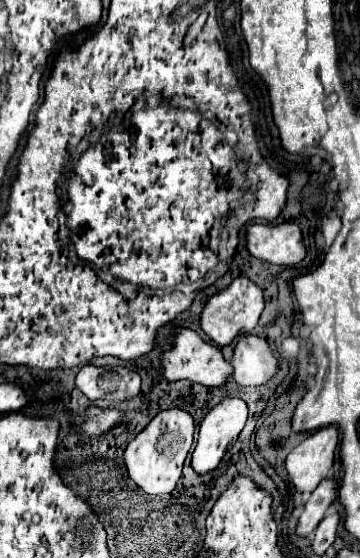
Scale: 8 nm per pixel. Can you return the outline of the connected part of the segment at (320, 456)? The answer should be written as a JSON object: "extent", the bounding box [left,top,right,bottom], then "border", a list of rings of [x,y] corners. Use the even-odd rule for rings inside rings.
{"extent":[286,425,338,493],"border":[[[328,425],[314,431],[298,447],[292,449],[286,459],[286,471],[300,493],[312,493],[318,483],[328,477],[334,465],[338,443],[338,429]]]}

